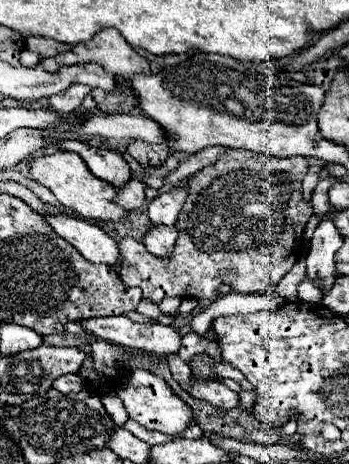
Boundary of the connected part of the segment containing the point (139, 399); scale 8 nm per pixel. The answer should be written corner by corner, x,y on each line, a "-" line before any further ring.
134,369
130,371
130,375
124,377
123,384
118,385
116,394
122,400
130,419
138,421
142,427
178,437
194,421
192,409
178,395
174,395
174,391
166,385
164,379
152,375
150,371

